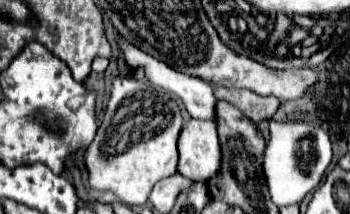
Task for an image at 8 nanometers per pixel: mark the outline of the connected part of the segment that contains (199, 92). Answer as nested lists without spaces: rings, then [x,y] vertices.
[[[117,33],[117,37],[115,37],[115,41],[117,41],[117,47],[119,47],[119,51],[121,51],[123,61],[125,61],[131,69],[143,67],[147,81],[153,83],[157,91],[171,91],[173,95],[177,95],[177,97],[183,101],[183,105],[185,105],[185,109],[189,111],[189,115],[195,117],[195,119],[211,119],[211,121],[215,119],[215,101],[217,101],[217,99],[215,99],[215,95],[213,95],[211,83],[201,81],[199,77],[189,77],[189,75],[185,75],[185,73],[179,73],[179,71],[171,69],[171,67],[165,65],[163,61],[157,61],[155,57],[151,57],[151,55],[147,55],[145,51],[137,49],[135,45],[129,45],[129,41],[123,41],[123,37],[121,37],[119,33]]]

